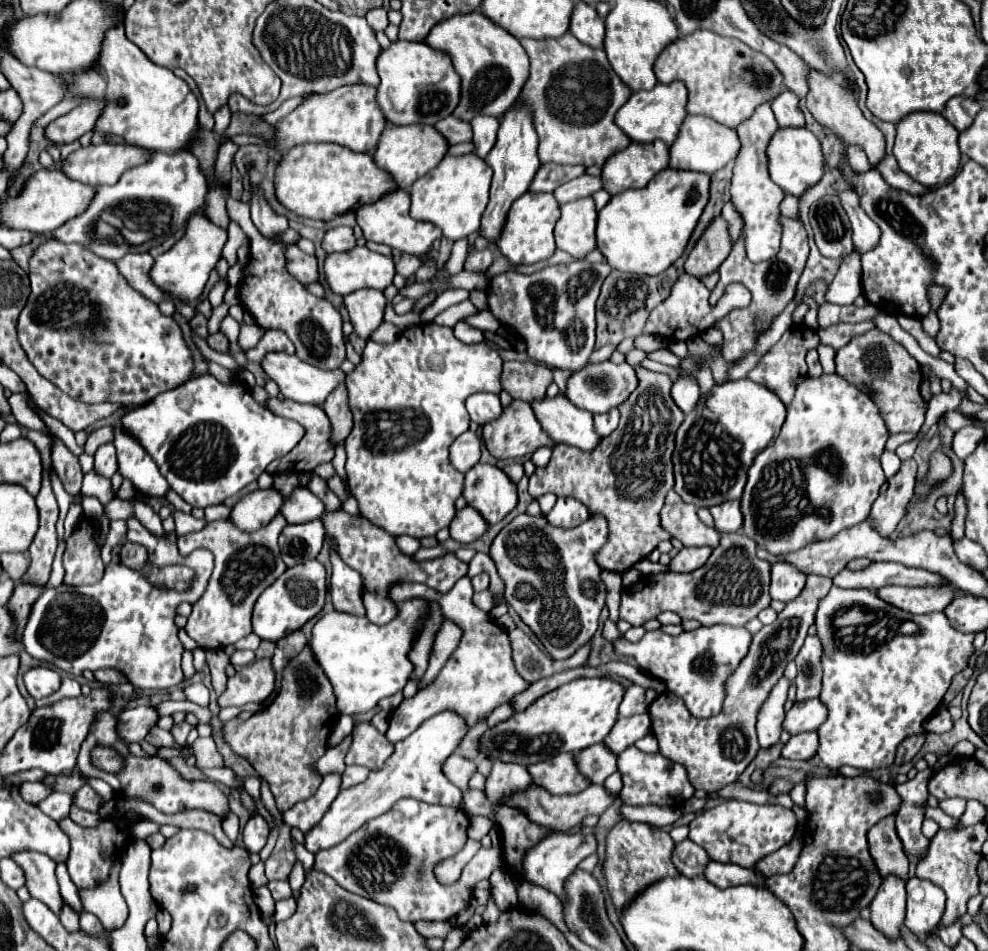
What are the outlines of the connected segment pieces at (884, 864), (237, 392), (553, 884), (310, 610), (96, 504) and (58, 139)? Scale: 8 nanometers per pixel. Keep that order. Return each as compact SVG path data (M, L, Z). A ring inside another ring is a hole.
M883 818L877 826L873 826L867 834L869 854L877 866L881 878L899 876L901 880L909 880L909 860L903 852L901 840L895 834L895 818Z
M211 374L195 376L189 382L165 394L159 394L151 402L127 412L121 422L125 422L125 428L131 434L137 434L137 440L157 462L169 486L193 508L207 508L211 504L225 502L229 496L235 496L247 484L255 482L273 460L293 450L293 446L297 446L297 442L305 434L301 424L277 416L267 408L261 408L253 400L251 390L241 380L223 384Z
M573 832L573 834L555 834L555 836L545 836L537 846L529 848L523 856L523 880L543 886L549 892L553 892L563 904L566 900L566 893L563 892L563 882L573 874L573 870L577 868L577 864L593 854L597 850L597 840L595 838L583 838L581 834Z
M309 560L293 568L287 568L285 574L281 574L281 578L273 582L273 586L269 586L269 590L265 590L265 594L261 594L261 598L257 600L257 606L253 610L253 632L261 640L279 642L281 638L295 632L311 618L315 618L325 606L325 596L327 574L319 560Z
M83 496L81 506L83 514L88 518L98 520L103 515L104 506L95 497Z
M89 100L89 102L81 104L79 108L71 110L69 114L53 120L45 128L47 140L51 144L57 144L57 146L77 140L87 130L93 130L93 126L97 124L97 120L103 114L105 106L107 106L105 100Z

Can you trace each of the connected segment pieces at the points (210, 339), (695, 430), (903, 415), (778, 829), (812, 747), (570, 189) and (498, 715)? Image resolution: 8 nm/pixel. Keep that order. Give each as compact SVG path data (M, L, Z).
M217 332L217 334L213 334L213 336L207 336L207 344L209 344L213 350L217 350L217 352L227 352L227 338L225 338L221 332Z
M741 378L717 384L677 430L673 464L675 492L697 508L711 508L725 500L741 498L747 470L765 446L777 438L787 416L787 406L767 386Z
M873 328L865 334L853 336L843 348L835 354L835 372L857 386L863 394L867 394L879 408L887 430L891 434L911 432L917 434L925 422L927 404L919 394L919 384L923 380L919 362L889 334Z
M725 800L711 810L703 810L689 824L689 840L705 848L711 860L731 862L743 868L755 866L767 854L787 846L793 840L797 818L783 806L757 806L741 800Z
M805 732L791 736L791 740L783 746L781 756L787 760L809 760L817 752L817 732Z
M583 174L583 176L579 176L579 178L567 182L565 186L559 186L553 194L555 194L555 198L559 200L559 204L565 204L565 202L571 202L571 200L587 198L587 196L595 194L595 192L601 190L601 188L603 188L601 178Z
M509 702L502 704L489 715L487 722L488 728L493 728L499 722L509 719L513 713L513 709L511 708L511 704L509 704Z

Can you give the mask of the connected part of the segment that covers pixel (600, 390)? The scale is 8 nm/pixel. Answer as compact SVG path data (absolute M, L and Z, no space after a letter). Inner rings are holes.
M607 360L607 362L601 362L601 364L585 366L579 372L575 372L567 382L565 396L575 406L597 414L597 412L607 412L607 410L619 406L621 402L625 402L629 398L629 394L637 388L637 384L639 384L639 380L637 380L637 372L635 372L633 366L629 366L627 362L613 364L613 362Z

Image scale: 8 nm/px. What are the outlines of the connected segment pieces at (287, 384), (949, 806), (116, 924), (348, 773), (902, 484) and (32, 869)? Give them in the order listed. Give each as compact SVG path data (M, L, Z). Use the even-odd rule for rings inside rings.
M267 354L261 360L261 366L269 374L269 378L279 386L281 394L287 400L293 400L299 404L323 404L325 398L335 390L337 382L345 380L345 374L341 370L321 370L321 368L307 364L301 358L289 356L289 354Z
M941 800L939 802L939 808L945 814L949 814L953 818L959 818L965 812L965 800Z
M115 852L111 856L113 868L109 872L109 878L101 886L97 886L91 892L79 890L81 900L85 902L85 910L93 912L101 920L105 930L119 930L129 916L125 898L121 896L121 890L119 890L119 868L121 868L119 856L121 852Z
M347 766L347 770L343 772L343 780L341 780L341 790L357 786L361 782L365 782L365 778L369 776L369 770L365 770L363 766Z
M913 460L902 461L897 478L889 478L889 490L873 502L867 522L881 536L890 536L897 522L905 516L905 506L915 490L915 474L917 464Z
M17 854L13 858L25 872L27 888L33 898L41 900L59 916L63 908L63 898L59 894L59 884L55 876L55 862L51 858L45 858L45 854Z

